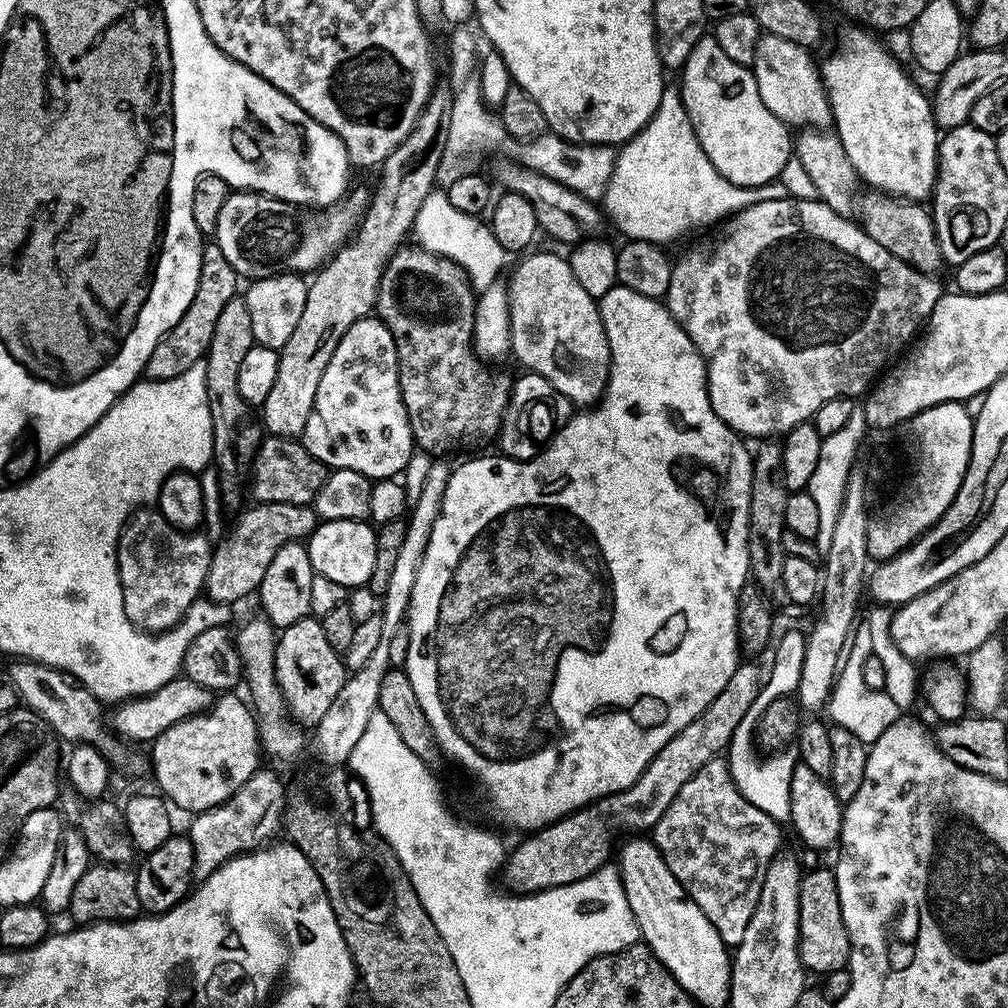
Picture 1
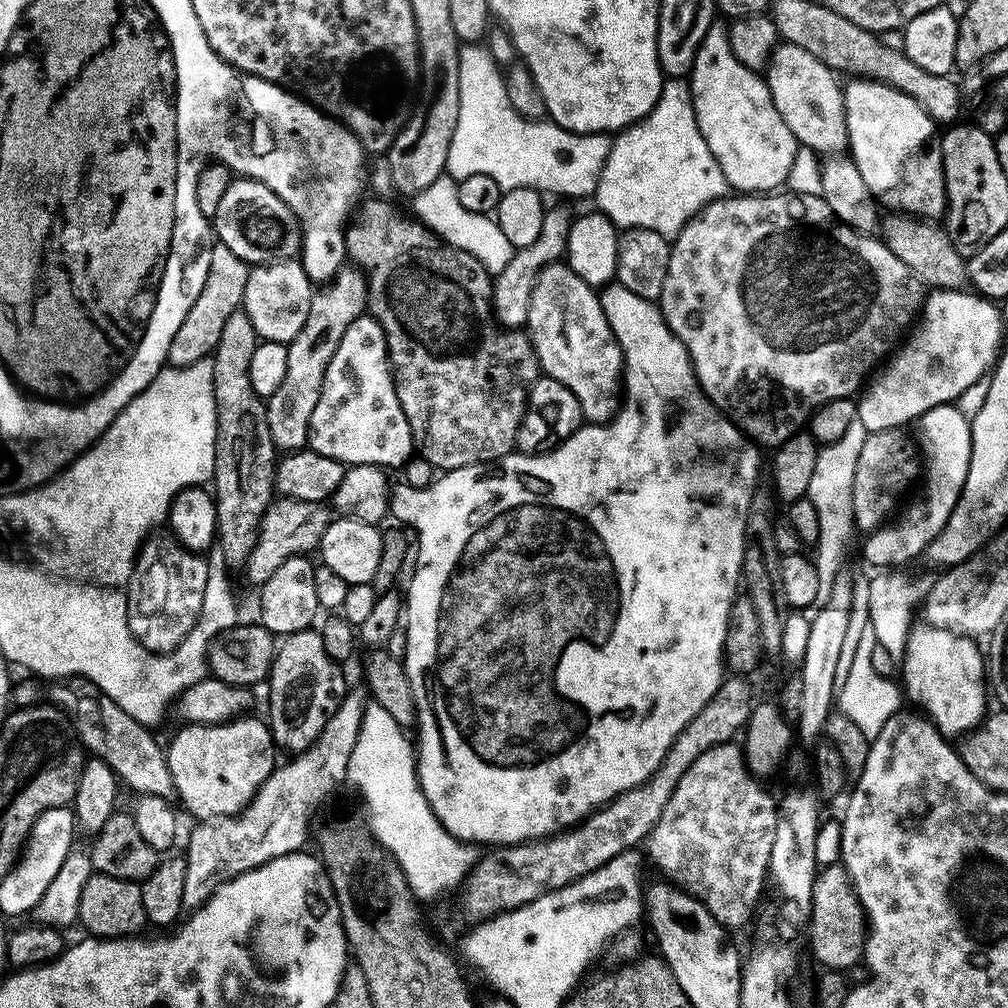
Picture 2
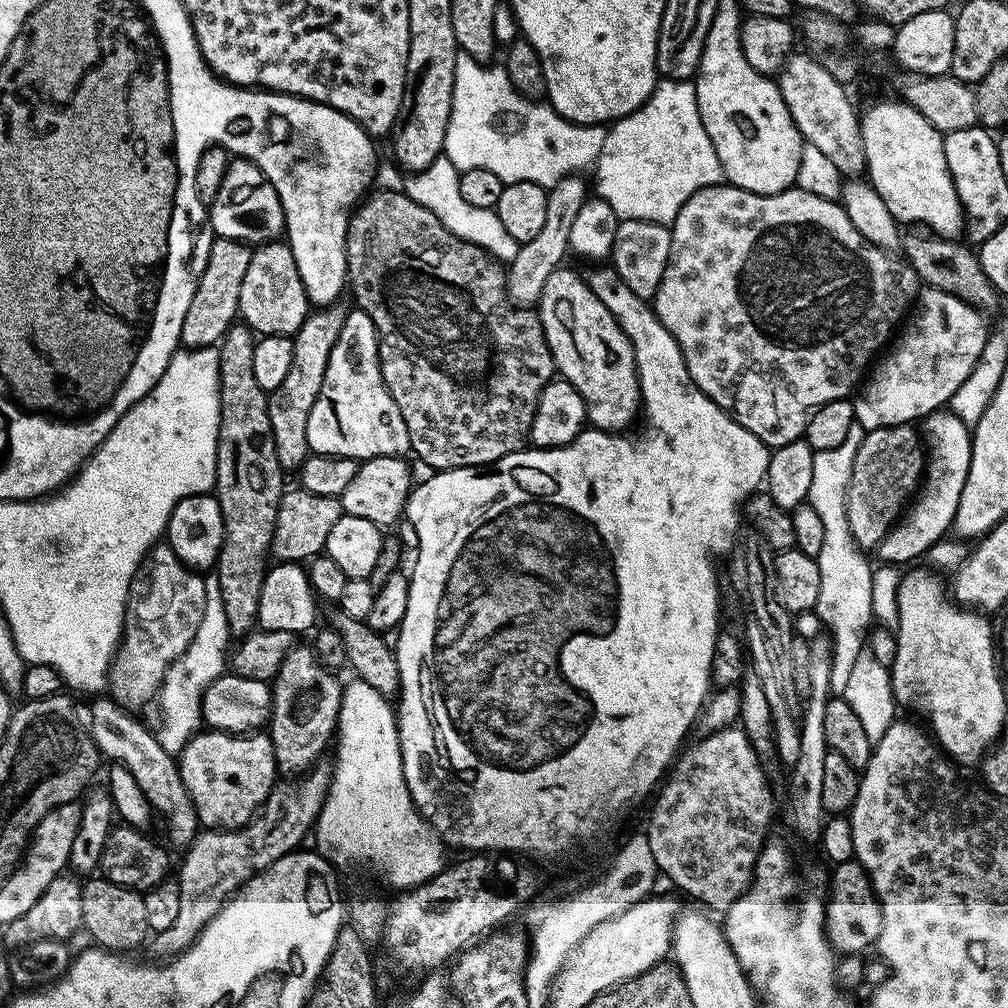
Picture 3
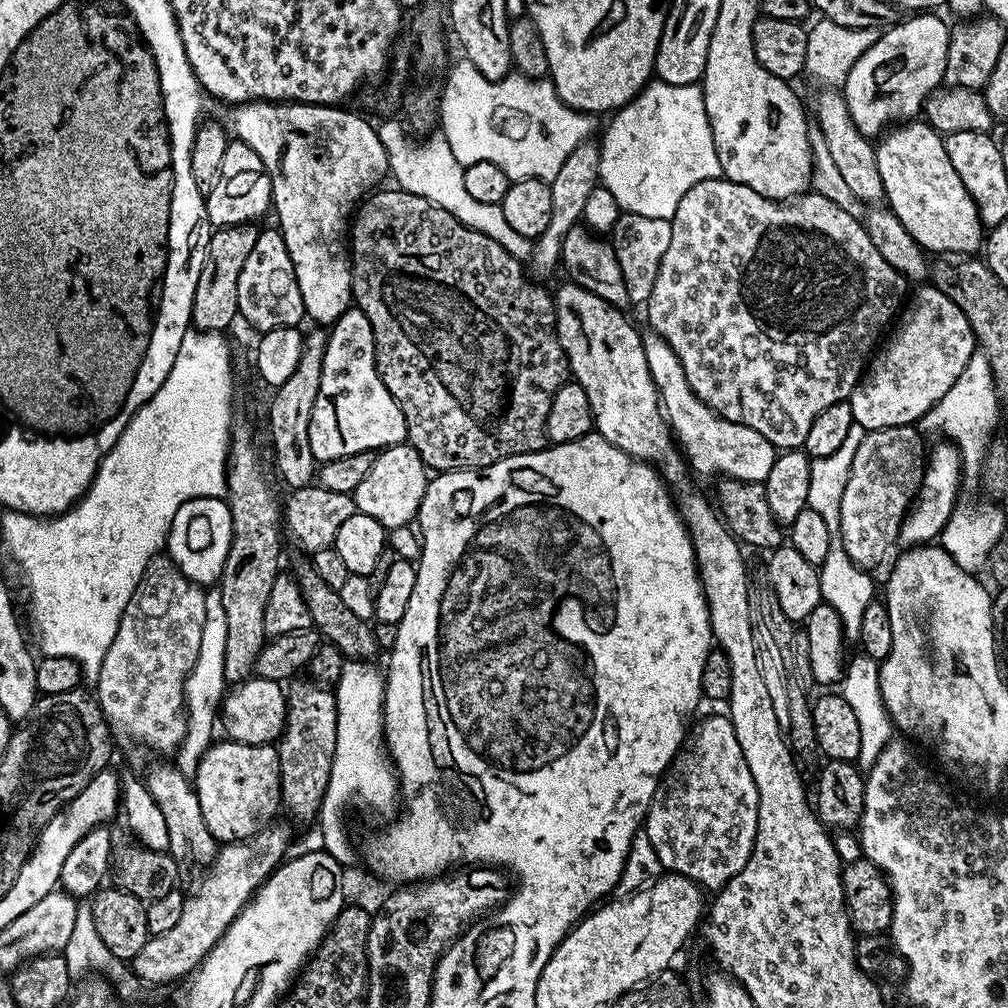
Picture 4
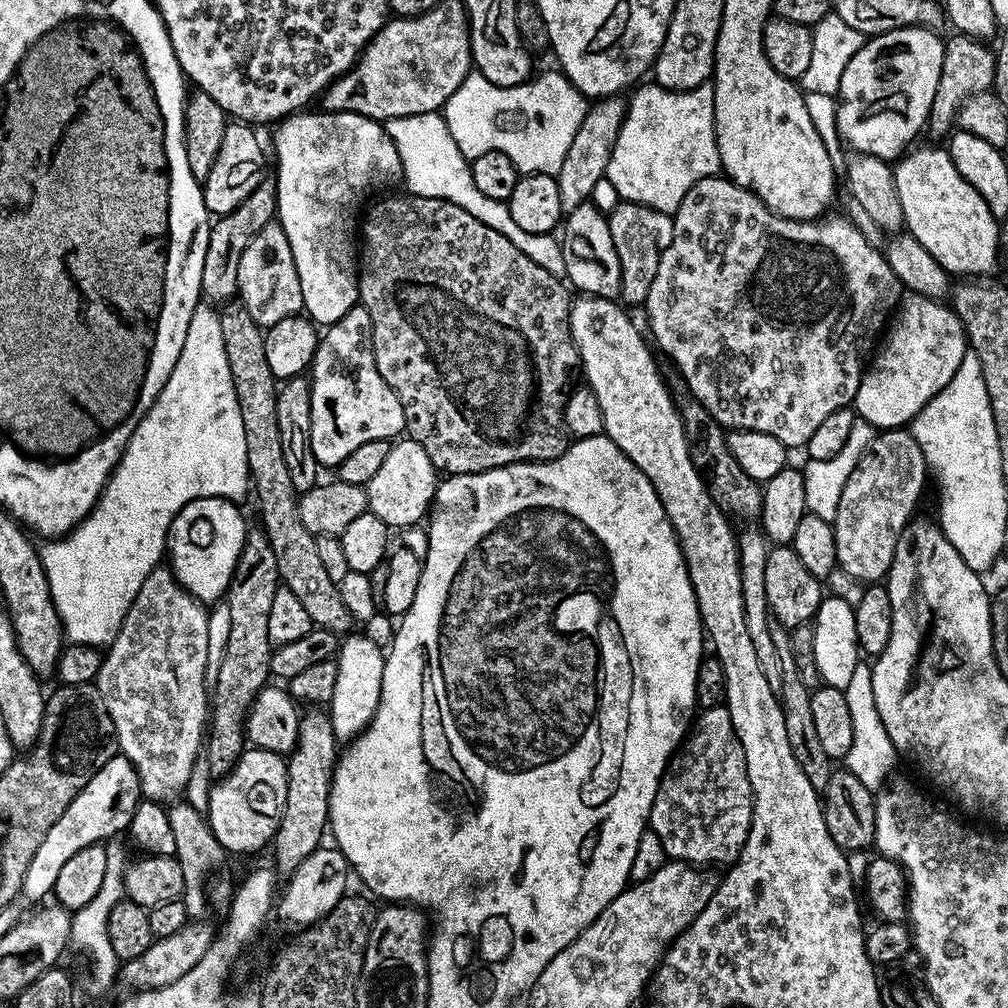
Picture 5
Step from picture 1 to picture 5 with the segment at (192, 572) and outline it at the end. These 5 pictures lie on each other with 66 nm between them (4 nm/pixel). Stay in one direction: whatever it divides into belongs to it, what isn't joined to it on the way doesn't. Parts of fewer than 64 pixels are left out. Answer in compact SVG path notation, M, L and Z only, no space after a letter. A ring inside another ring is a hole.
M158 566L148 575L146 582L142 582L142 586L138 590L138 594L134 598L134 602L118 630L118 634L112 639L112 643L107 645L106 651L103 653L104 661L94 681L96 689L100 691L99 700L104 703L104 708L112 719L112 730L116 734L119 751L136 768L136 775L140 778L140 791L149 801L168 802L173 798L179 797L185 791L191 767L198 760L198 755L202 748L202 735L205 733L206 719L210 714L210 696L206 688L204 692L204 671L209 671L210 668L207 658L208 615L209 609L201 601L195 600L179 584L171 567Z

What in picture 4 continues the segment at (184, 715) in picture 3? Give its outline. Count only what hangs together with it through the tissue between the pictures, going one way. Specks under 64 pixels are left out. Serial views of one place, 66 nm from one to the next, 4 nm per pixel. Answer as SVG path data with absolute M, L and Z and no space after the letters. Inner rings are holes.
M212 588L206 593L206 623L202 628L201 649L190 674L184 680L184 705L187 713L187 734L174 756L179 773L190 781L195 781L198 762L211 747L214 724L226 694L225 678L226 652L226 612L223 609L219 589Z

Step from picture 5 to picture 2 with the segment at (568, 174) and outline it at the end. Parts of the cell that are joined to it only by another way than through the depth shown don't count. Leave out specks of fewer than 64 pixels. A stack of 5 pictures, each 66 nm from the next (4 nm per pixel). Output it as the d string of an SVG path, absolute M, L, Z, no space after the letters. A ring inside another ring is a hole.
M549 207L542 218L542 231L538 233L538 239L530 246L515 249L506 268L494 276L492 310L495 319L505 329L519 329L527 321L530 294L536 276L547 264L555 264L565 255L567 236L570 234L573 219L573 213L568 213L566 209Z

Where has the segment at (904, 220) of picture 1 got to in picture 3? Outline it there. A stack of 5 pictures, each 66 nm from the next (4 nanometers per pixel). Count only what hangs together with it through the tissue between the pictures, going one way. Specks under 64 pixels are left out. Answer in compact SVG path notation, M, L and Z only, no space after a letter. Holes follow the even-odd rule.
M935 234L923 235L905 235L902 240L902 252L905 252L903 255L907 263L912 265L917 277L927 287L942 290L946 295L958 298L962 303L970 305L973 310L994 307L998 293L990 282L990 278L986 278L980 265L979 255L967 243L959 239L945 238Z

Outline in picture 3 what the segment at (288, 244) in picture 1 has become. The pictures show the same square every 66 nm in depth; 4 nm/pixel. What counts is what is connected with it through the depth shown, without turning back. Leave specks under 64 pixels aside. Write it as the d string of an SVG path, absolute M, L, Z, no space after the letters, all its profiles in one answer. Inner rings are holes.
M236 158L231 161L222 178L222 186L218 186L218 194L212 199L210 205L210 228L217 237L225 236L231 240L241 240L249 246L259 246L275 241L276 236L285 231L284 211L280 205L278 194L274 186L264 177L264 172L251 160Z

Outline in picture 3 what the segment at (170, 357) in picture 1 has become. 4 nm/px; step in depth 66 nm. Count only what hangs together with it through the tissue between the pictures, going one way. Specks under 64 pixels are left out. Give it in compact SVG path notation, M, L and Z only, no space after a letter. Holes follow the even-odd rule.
M225 236L213 239L210 254L206 258L206 270L202 270L194 298L190 298L190 310L186 310L186 318L182 318L180 342L185 349L210 348L223 341L224 335L237 319L242 278L246 278L252 254L253 249L241 240L231 240Z

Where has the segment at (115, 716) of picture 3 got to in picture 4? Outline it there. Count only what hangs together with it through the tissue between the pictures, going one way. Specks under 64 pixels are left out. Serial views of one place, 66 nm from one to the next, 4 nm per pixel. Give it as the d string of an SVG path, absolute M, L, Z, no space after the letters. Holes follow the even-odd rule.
M175 763L156 764L146 776L146 785L158 809L162 810L163 821L166 822L169 848L166 851L179 864L181 869L196 868L199 864L208 866L215 859L218 842L210 834L210 826L206 826L206 818L202 818L202 806L198 802L198 794L193 781L187 780L179 773Z

